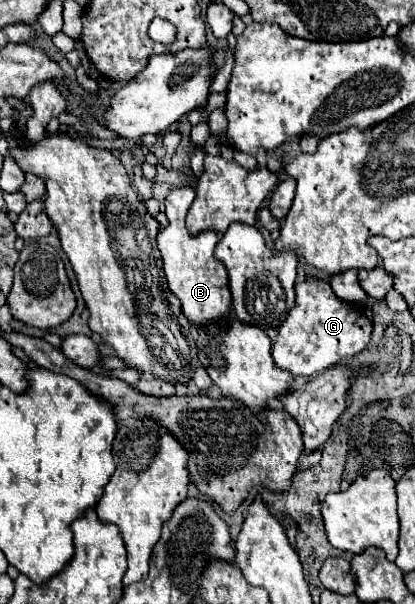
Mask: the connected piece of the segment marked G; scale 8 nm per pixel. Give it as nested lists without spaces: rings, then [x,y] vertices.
[[[308,277],[304,283],[296,283],[296,305],[278,329],[272,357],[280,369],[298,377],[312,377],[366,349],[370,335],[372,321],[360,309],[340,301],[326,281]]]

